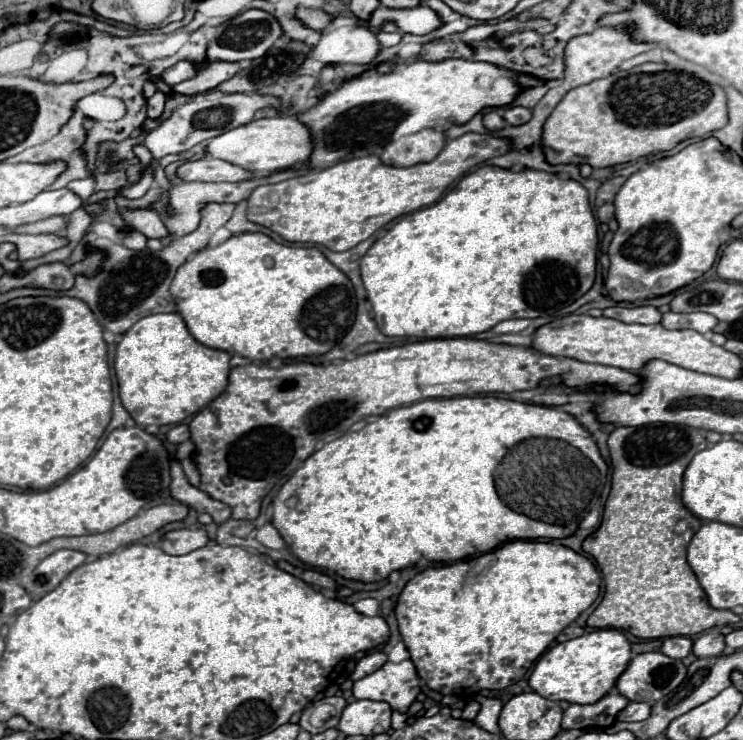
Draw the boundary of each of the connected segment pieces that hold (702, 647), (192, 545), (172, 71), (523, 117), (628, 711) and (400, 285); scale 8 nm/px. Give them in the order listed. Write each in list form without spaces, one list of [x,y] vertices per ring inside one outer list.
[[[712,629],[712,631],[706,631],[706,633],[702,633],[696,641],[694,641],[694,645],[692,645],[692,653],[696,655],[696,657],[714,657],[714,655],[720,655],[722,651],[724,651],[724,635],[720,633],[720,631],[716,631],[716,629]]]
[[[176,529],[168,531],[160,539],[160,549],[168,555],[186,555],[194,549],[200,549],[208,543],[208,535],[204,529]]]
[[[178,61],[176,65],[172,65],[168,71],[164,71],[164,75],[162,75],[162,81],[166,83],[166,85],[170,85],[170,87],[174,87],[176,83],[180,83],[180,81],[186,81],[186,79],[190,79],[190,77],[194,77],[196,75],[196,65],[192,65],[192,63],[188,63],[188,61]]]
[[[506,107],[506,109],[504,109],[504,119],[506,119],[510,125],[522,125],[522,123],[526,123],[530,117],[532,117],[532,111],[526,109],[526,107]]]
[[[628,703],[624,711],[620,711],[618,719],[620,721],[644,721],[650,715],[650,705],[648,703]]]
[[[482,165],[476,171],[462,177],[454,189],[450,189],[438,203],[418,209],[414,213],[404,215],[384,237],[380,237],[368,253],[360,261],[362,281],[368,291],[368,301],[374,309],[374,321],[378,329],[388,337],[418,337],[418,339],[438,339],[438,337],[472,337],[492,329],[496,323],[504,319],[536,319],[536,317],[554,317],[560,309],[574,303],[582,297],[594,283],[596,277],[596,253],[598,253],[598,227],[588,205],[588,191],[582,183],[574,179],[560,179],[554,173],[522,169],[510,171],[502,167]]]

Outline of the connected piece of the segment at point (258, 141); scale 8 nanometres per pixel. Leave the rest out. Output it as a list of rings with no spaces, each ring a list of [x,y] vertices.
[[[296,117],[256,119],[232,131],[224,131],[216,139],[210,139],[206,145],[206,155],[240,165],[252,173],[274,173],[280,169],[302,165],[308,161],[310,153],[312,153],[312,139],[308,127],[302,125]]]

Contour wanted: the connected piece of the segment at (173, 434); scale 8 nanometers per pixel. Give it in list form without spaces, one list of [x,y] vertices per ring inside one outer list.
[[[180,423],[180,425],[174,425],[174,427],[168,431],[166,439],[168,439],[170,443],[176,443],[176,445],[184,443],[186,439],[190,439],[190,431],[188,431],[188,425],[184,425],[184,423]]]

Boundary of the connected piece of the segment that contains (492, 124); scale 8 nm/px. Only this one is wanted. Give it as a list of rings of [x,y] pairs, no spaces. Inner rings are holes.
[[[490,111],[490,113],[486,113],[484,115],[484,127],[488,129],[488,131],[500,131],[500,129],[504,129],[504,125],[506,125],[506,121],[502,119],[502,115],[498,115],[498,113],[494,113],[494,111]]]

